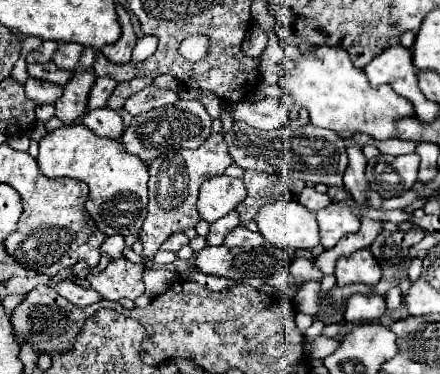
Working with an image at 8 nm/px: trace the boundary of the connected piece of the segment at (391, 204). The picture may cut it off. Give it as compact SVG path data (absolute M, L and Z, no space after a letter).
M408 191L408 193L400 195L400 197L388 197L388 199L382 199L382 211L404 209L404 207L408 207L414 199L416 199L416 193L414 193L414 191Z

